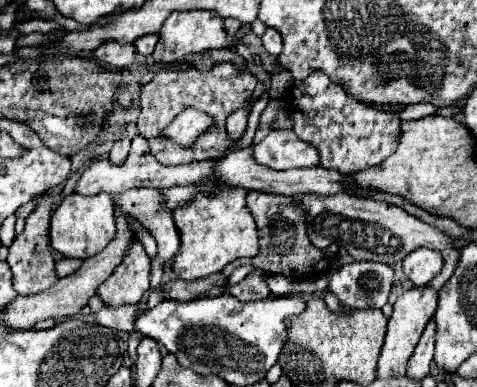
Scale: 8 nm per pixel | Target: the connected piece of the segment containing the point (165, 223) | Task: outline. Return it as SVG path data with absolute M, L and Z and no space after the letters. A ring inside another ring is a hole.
M136 188L128 190L124 194L114 196L114 204L118 204L124 212L132 214L142 222L142 226L156 238L158 242L158 260L152 260L152 276L150 276L150 290L158 289L162 284L164 262L172 262L180 250L180 232L176 230L176 224L172 220L172 210L164 206L164 194L162 190L152 190L152 188Z

